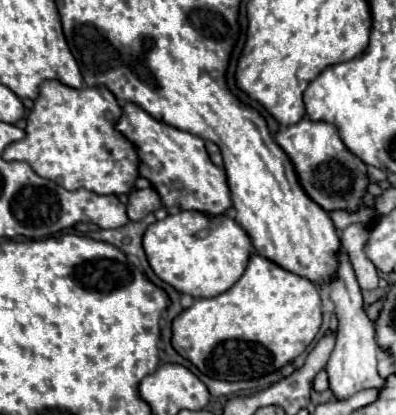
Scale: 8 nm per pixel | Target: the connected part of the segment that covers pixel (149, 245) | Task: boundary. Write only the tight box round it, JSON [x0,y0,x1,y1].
[142,211,252,299]

